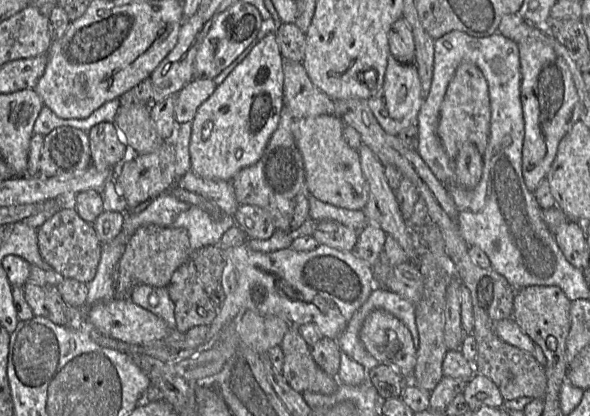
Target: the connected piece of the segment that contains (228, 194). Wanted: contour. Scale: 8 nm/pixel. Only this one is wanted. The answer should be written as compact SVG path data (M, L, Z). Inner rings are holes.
M190 170L177 178L176 186L210 200L231 216L239 206L230 181L203 178Z

